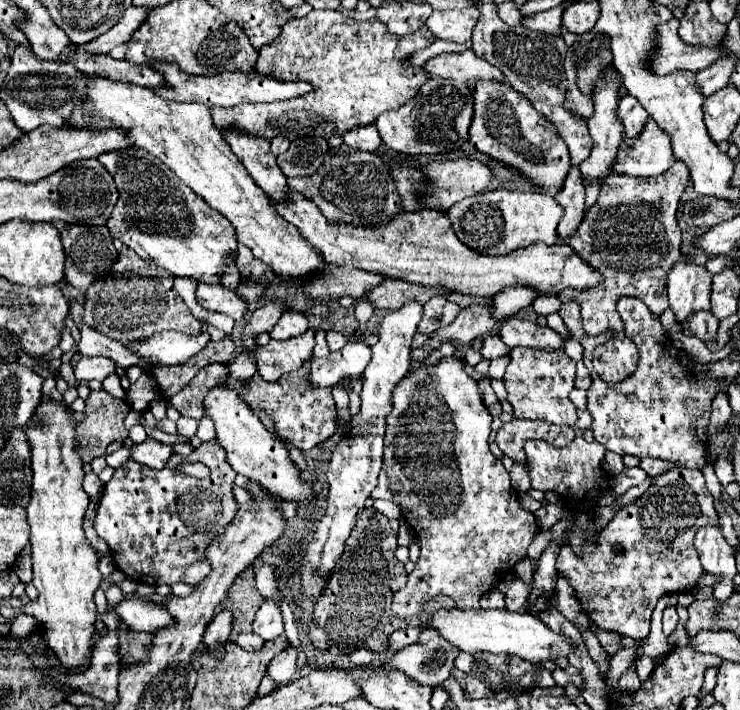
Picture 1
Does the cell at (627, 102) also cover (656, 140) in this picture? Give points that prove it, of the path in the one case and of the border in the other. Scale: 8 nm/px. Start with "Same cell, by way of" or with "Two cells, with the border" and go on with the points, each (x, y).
Two cells, with the border (623, 138), (633, 138), (634, 136), (640, 134), (642, 128), (646, 125), (646, 122), (648, 121), (649, 117)

